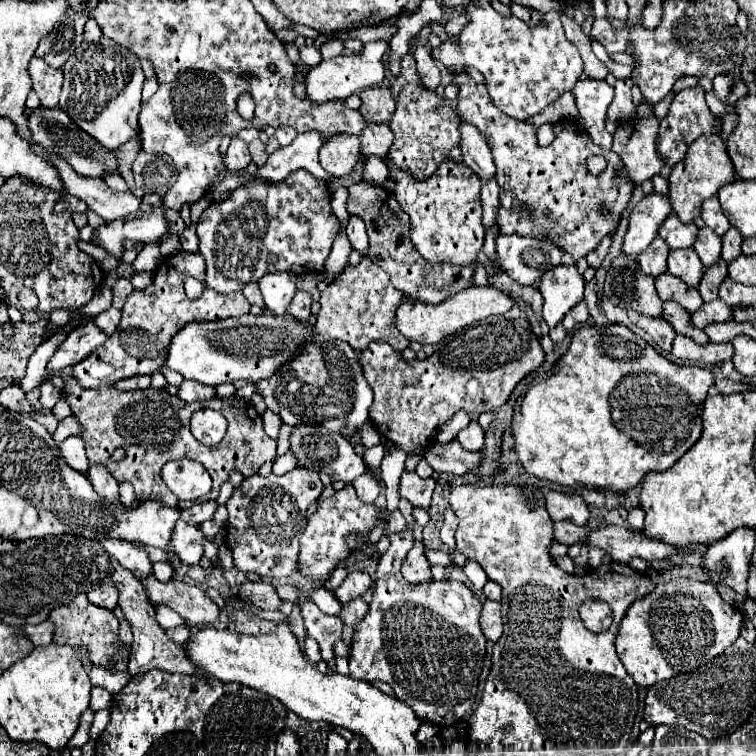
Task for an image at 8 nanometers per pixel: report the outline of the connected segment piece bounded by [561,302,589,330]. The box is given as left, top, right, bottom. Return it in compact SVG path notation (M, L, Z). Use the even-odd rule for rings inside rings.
M579 302L579 306L575 306L575 310L571 310L571 314L567 314L567 318L563 318L563 326L565 330L575 330L577 326L585 324L589 320L589 310L585 302Z

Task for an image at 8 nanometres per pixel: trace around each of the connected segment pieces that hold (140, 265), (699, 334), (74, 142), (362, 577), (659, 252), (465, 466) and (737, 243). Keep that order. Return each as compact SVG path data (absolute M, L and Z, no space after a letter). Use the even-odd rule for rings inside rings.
M163 238L161 240L157 240L157 242L151 242L151 244L147 244L139 254L137 254L137 258L133 260L133 264L131 264L131 268L133 268L133 272L135 274L139 274L139 272L155 272L157 270L157 266L161 264L161 260L163 260L163 254L161 254L161 242L163 242Z
M665 302L663 304L663 318L675 328L677 334L683 334L683 336L695 340L697 344L707 344L709 342L707 334L693 326L691 314L683 306L679 306L675 302Z
M35 108L29 112L27 116L27 126L31 132L31 138L49 154L59 156L61 160L67 160L71 164L71 168L85 176L85 178L103 178L105 174L121 174L119 172L119 162L117 162L117 154L113 150L107 150L105 146L101 146L99 142L95 142L95 138L91 138L87 132L83 132L79 126L73 124L73 120L67 116L65 110L61 108Z
M353 570L353 572L347 574L345 582L335 590L335 596L337 596L339 602L345 604L345 602L351 602L353 598L363 596L369 590L371 584L373 584L373 580L371 580L371 576L367 572Z
M657 236L651 242L651 246L643 254L637 256L637 262L639 262L639 268L643 274L657 278L659 274L667 272L667 256L669 256L667 244L663 242L663 238Z
M457 440L447 444L431 442L425 452L425 460L435 472L451 472L451 474L465 474L473 466L479 464L477 452L467 452Z
M729 228L727 234L723 236L723 252L721 252L721 258L723 258L727 264L741 256L741 242L743 242L743 238L741 238L739 230Z

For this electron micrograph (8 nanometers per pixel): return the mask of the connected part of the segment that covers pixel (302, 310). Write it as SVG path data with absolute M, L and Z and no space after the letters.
M297 290L293 300L291 300L291 304L289 304L289 308L287 308L287 312L293 318L305 322L309 318L309 314L311 314L311 294L307 294L303 290Z

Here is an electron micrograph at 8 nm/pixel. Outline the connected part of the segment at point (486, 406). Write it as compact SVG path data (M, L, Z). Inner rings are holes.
M495 316L479 324L479 328L467 328L423 362L403 360L385 342L371 342L367 352L361 352L359 362L375 392L369 418L387 440L411 454L417 446L427 446L441 424L457 410L465 410L477 420L481 412L491 412L505 404L517 382L537 370L543 360L545 352L525 316L517 320ZM463 348L469 352L463 352Z

